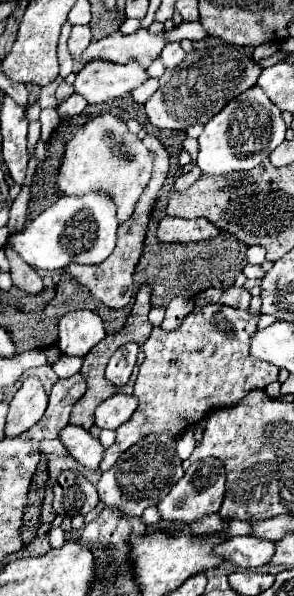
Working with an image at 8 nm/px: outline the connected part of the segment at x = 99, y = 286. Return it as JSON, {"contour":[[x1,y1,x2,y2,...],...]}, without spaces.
{"contour":[[147,134,144,137,144,145,148,147,154,156,153,175,142,193,142,197,138,199,134,215,124,225,118,227,118,243,116,243,114,253,110,255,110,259,106,259,106,261,102,261,102,263,98,263,94,267,78,267,76,263,70,263,70,267,66,269,68,277,74,283,86,287,92,293,94,299,102,301,106,307,112,307,112,309,126,307,130,303,132,295,134,295,134,289,132,289,132,273,134,273,134,267,136,267,136,263,138,263,138,259,142,255,142,247,144,247,146,229,148,229,148,221,150,221,150,213,152,213,154,201,156,201,156,197,158,197,159,191,164,185,170,167,169,153,156,137]]}

